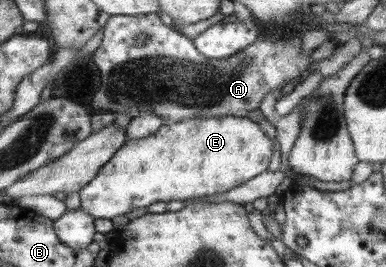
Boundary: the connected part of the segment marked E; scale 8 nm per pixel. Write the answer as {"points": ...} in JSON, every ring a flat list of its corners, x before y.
{"points":[[245,117,194,118,163,124,153,135,127,140,99,174,78,191,80,209,97,219,112,219,157,201,187,201,237,188,260,176,271,161,273,141]]}

